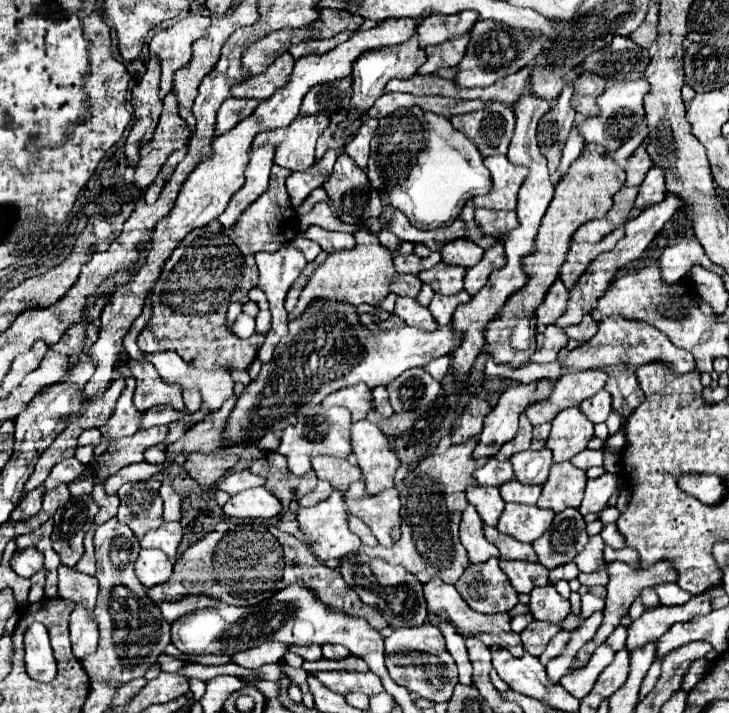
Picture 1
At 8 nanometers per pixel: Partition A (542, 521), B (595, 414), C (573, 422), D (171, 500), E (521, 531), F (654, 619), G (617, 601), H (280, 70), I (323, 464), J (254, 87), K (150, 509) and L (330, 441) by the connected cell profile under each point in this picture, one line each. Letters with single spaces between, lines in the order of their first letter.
A E
B
C
D
F
G
H J
I
K
L

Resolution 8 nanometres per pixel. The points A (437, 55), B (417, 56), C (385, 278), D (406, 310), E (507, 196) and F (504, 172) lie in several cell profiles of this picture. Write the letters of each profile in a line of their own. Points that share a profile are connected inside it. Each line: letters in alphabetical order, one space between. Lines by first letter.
A
B
C
D
E F

